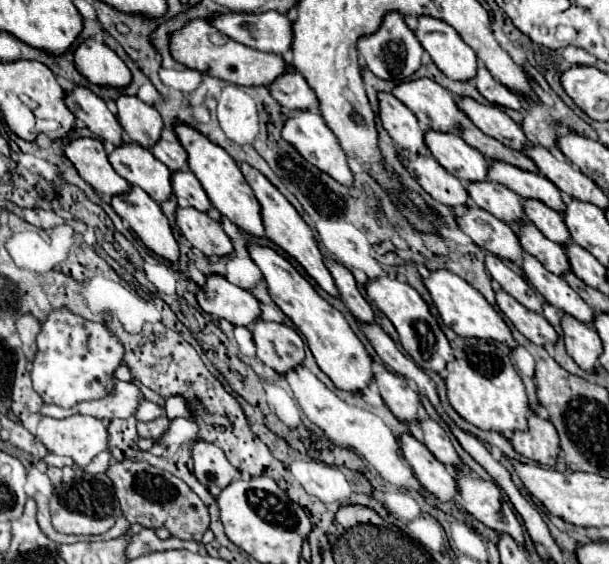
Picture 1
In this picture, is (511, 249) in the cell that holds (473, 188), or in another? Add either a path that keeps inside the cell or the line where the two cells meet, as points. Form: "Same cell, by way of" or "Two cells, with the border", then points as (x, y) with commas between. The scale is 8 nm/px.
Two cells, with the border (470, 203), (490, 212), (499, 220), (504, 220), (506, 223), (515, 226)

